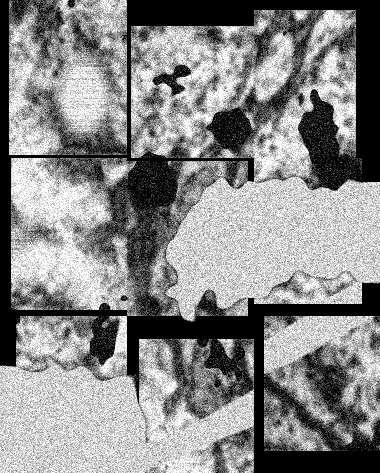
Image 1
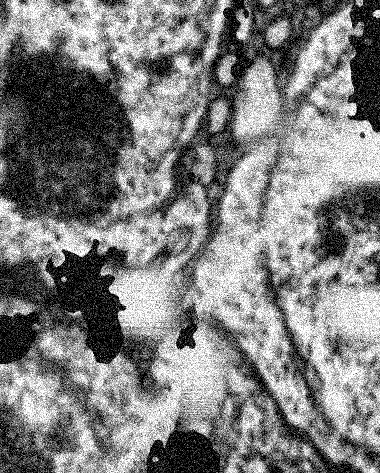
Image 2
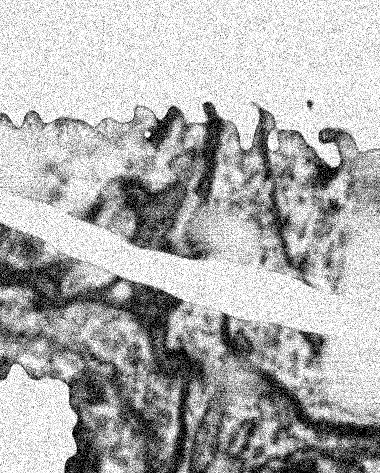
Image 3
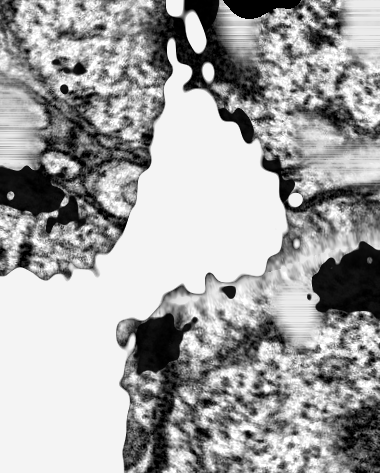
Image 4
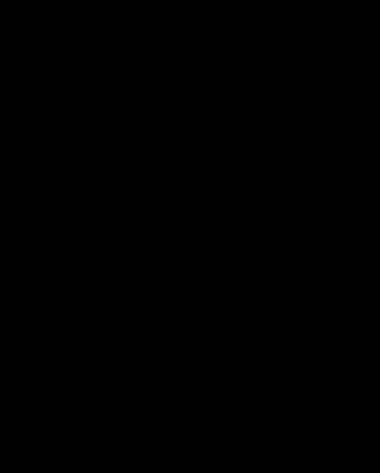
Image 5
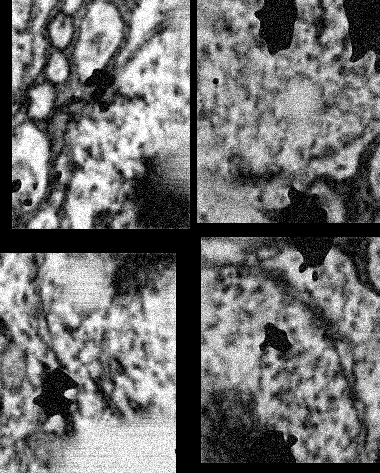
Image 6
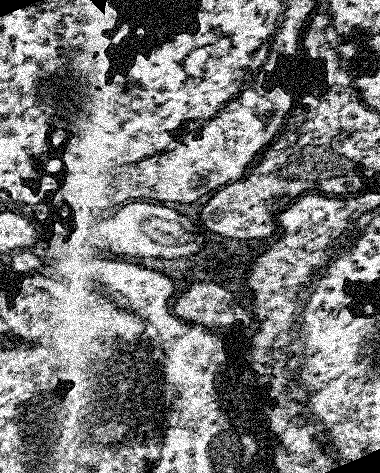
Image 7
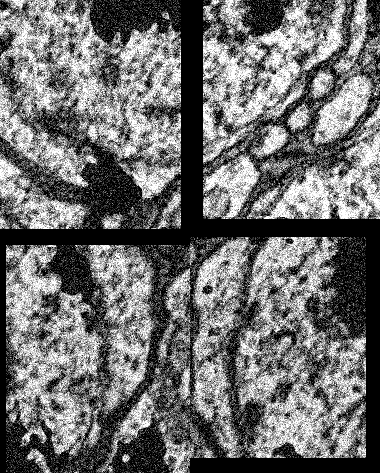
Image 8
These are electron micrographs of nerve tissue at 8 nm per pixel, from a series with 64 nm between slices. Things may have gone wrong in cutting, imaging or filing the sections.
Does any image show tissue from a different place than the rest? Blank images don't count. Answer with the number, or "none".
none

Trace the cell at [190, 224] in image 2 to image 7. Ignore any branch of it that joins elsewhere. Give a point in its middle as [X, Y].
[121, 234]

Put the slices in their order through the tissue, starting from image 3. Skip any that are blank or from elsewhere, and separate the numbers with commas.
3, 2, 7, 1, 8, 6, 4

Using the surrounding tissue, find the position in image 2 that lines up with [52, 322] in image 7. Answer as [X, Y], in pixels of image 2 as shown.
[167, 108]

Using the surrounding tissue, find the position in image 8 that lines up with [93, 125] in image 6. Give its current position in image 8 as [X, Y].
[310, 180]

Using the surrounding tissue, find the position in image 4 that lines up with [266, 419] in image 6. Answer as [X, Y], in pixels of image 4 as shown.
[364, 398]

